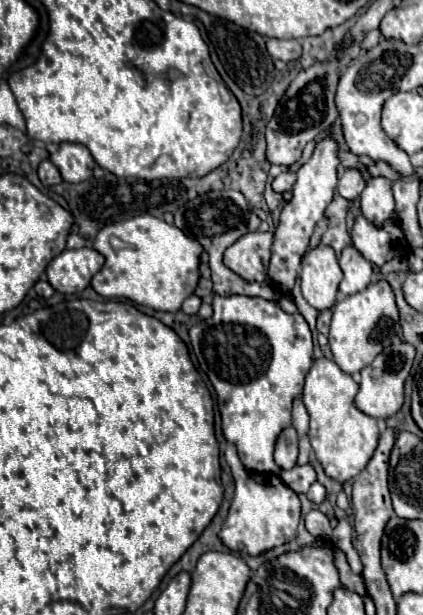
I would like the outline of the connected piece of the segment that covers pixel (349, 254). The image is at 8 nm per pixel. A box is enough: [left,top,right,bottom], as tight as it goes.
[340,243,374,295]

